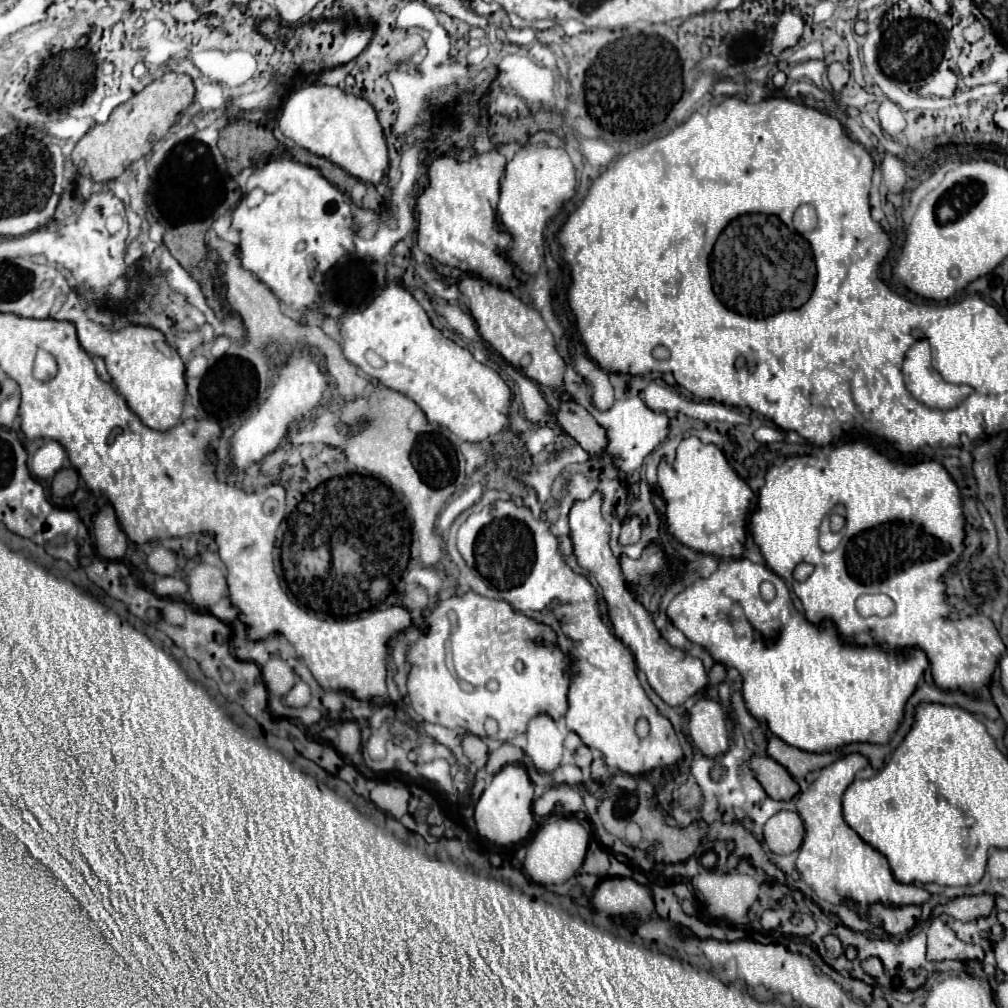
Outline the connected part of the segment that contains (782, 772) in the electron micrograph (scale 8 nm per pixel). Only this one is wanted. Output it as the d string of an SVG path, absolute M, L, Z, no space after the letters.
M752 756L750 770L760 782L764 792L774 800L790 800L798 794L798 784L792 780L786 768L768 756Z

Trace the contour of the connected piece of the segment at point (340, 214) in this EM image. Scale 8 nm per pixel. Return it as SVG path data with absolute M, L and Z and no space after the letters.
M286 154L286 158L276 156L268 162L264 162L262 166L256 166L248 178L246 188L254 188L254 186L264 188L264 192L266 192L264 202L256 208L248 208L242 202L240 208L234 208L232 222L230 222L230 230L234 230L240 238L238 240L238 258L242 262L242 268L256 274L266 286L272 288L272 292L282 302L292 304L292 308L296 308L296 310L310 308L314 302L314 296L320 290L320 286L312 284L310 274L314 270L320 270L324 274L324 270L332 268L332 264L336 264L344 254L348 254L352 250L355 216L352 216L350 206L344 202L342 192L334 184L330 184L320 174L318 168L300 164L298 160L294 160L288 154Z

